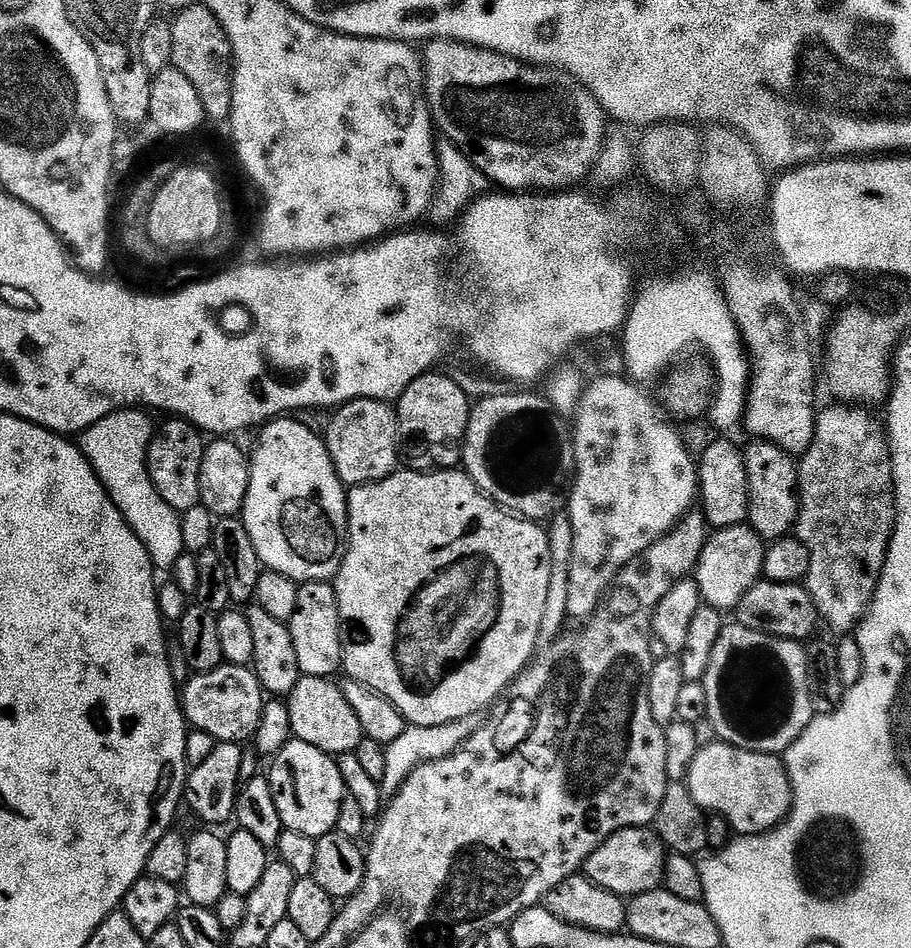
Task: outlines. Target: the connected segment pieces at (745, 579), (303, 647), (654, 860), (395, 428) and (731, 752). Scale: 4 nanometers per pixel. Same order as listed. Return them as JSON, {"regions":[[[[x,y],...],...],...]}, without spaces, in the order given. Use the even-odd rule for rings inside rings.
{"regions":[[[[747,523],[713,531],[705,539],[700,561],[694,569],[703,603],[710,608],[735,609],[740,599],[763,577],[765,551],[766,541]]],[[[313,580],[300,584],[298,590],[298,610],[294,610],[294,618],[287,621],[290,630],[290,638],[294,638],[294,650],[298,654],[298,666],[301,673],[306,676],[335,677],[335,672],[341,671],[344,663],[344,647],[342,646],[342,634],[340,611],[338,610],[338,598],[336,589],[331,583],[322,580]]],[[[651,827],[627,828],[616,832],[584,863],[583,871],[589,880],[615,896],[631,898],[647,892],[657,891],[664,883],[666,849],[660,835]]],[[[352,400],[349,404],[335,409],[332,425],[326,431],[326,443],[328,453],[336,467],[340,479],[348,486],[362,484],[376,484],[379,480],[385,480],[397,471],[402,460],[402,445],[400,443],[400,418],[397,409],[391,403],[383,400]]],[[[705,743],[701,747],[688,771],[686,783],[694,802],[698,802],[705,813],[717,812],[718,815],[725,816],[729,826],[740,836],[759,836],[760,833],[771,832],[783,824],[792,811],[792,779],[788,777],[788,766],[783,759],[780,756],[735,748],[732,744],[715,743]]]]}

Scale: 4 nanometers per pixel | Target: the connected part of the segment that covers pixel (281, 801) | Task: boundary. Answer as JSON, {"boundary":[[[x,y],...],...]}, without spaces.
{"boundary":[[[293,738],[271,764],[272,772],[267,773],[267,778],[272,783],[274,806],[278,806],[285,829],[313,838],[333,831],[346,795],[339,763],[327,752]]]}

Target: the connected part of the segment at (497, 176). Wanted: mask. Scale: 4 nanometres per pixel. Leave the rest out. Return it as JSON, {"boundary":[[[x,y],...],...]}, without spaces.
{"boundary":[[[433,40],[427,45],[428,48],[422,52],[422,63],[424,66],[424,90],[428,97],[428,103],[432,109],[435,123],[438,125],[445,137],[453,140],[456,145],[488,175],[493,185],[501,184],[504,190],[568,190],[576,184],[588,171],[599,161],[600,153],[604,147],[606,131],[604,132],[604,120],[606,113],[600,107],[599,102],[592,96],[591,92],[580,83],[576,77],[569,72],[551,66],[537,66],[522,60],[516,60],[512,56],[504,56],[500,52],[492,52],[489,48],[478,48],[470,44],[461,44],[455,40]]]}

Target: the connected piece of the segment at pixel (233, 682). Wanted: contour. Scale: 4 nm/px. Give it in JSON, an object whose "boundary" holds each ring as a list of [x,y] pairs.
{"boundary":[[[223,663],[213,672],[201,672],[182,688],[182,707],[185,721],[195,731],[205,732],[217,742],[234,744],[251,741],[260,729],[266,693],[251,667],[240,668],[237,664]]]}

